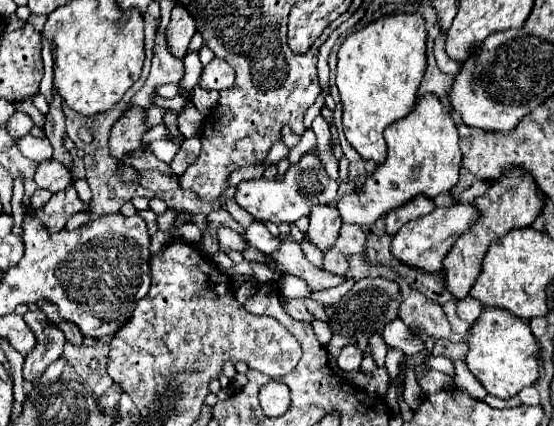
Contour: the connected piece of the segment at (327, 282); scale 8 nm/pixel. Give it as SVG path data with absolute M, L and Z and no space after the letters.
M283 241L283 245L269 255L269 261L265 263L269 269L277 269L277 273L291 273L309 283L311 289L329 289L333 285L341 285L347 277L337 277L331 273L325 273L323 269L317 269L311 265L297 241Z

